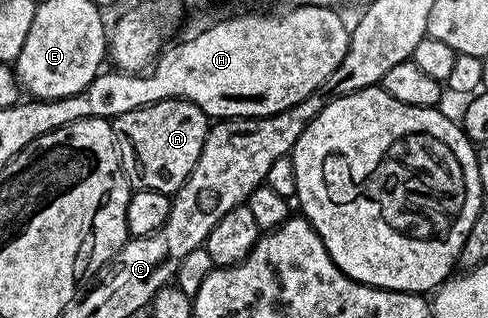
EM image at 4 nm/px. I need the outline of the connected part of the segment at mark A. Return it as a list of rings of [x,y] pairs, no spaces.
[[[166,98],[148,106],[138,106],[133,112],[125,112],[114,119],[113,125],[115,141],[119,147],[119,161],[132,187],[174,195],[185,184],[201,156],[201,148],[207,139],[209,119],[201,107],[185,98]]]

